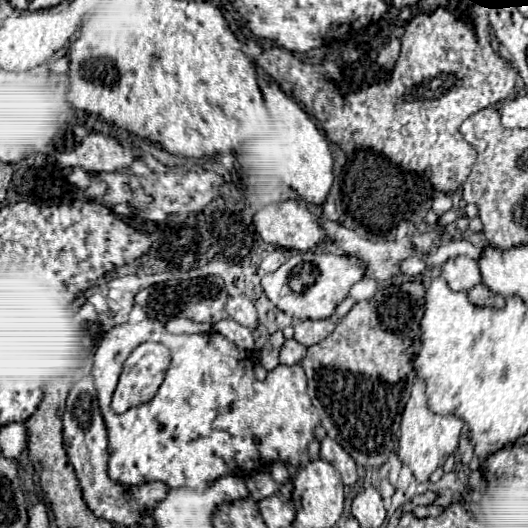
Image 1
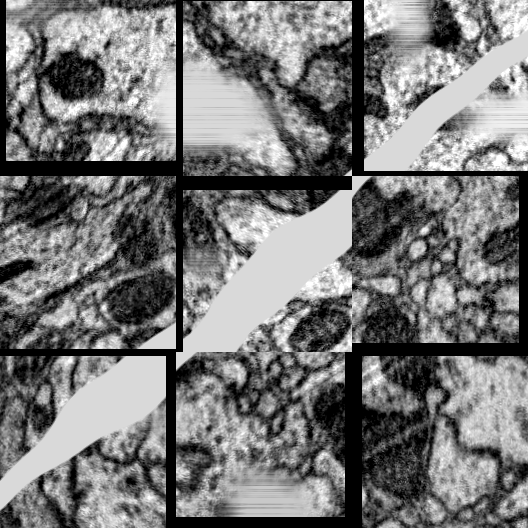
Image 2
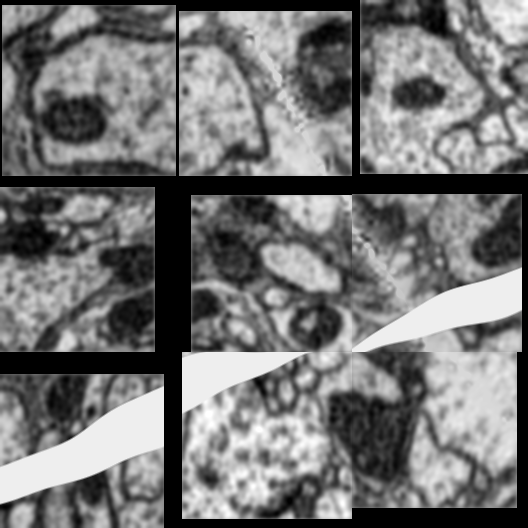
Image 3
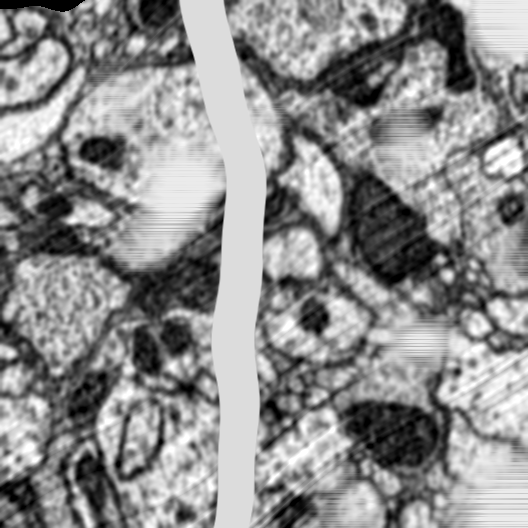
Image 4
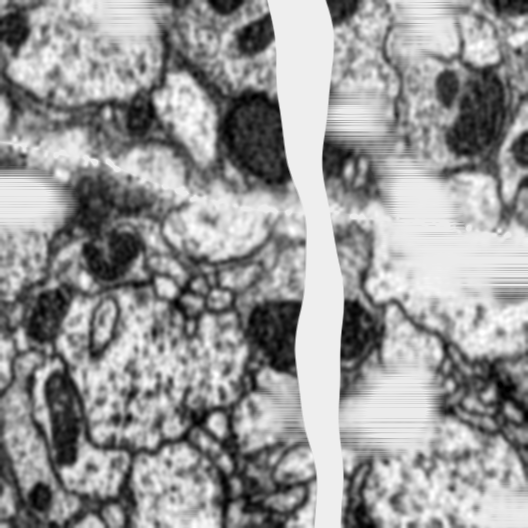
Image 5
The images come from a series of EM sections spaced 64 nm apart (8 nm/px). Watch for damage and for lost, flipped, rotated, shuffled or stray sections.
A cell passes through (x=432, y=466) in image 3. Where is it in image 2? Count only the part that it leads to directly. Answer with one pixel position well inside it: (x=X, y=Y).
(x=455, y=478)

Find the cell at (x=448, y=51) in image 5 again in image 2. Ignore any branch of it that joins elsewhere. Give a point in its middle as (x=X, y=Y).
(x=521, y=149)

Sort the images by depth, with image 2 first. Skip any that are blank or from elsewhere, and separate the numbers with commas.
2, 3, 1, 4, 5

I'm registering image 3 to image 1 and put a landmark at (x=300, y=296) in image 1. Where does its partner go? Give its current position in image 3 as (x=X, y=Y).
(x=313, y=344)

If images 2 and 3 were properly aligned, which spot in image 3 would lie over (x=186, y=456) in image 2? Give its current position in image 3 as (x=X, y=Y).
(x=222, y=462)

